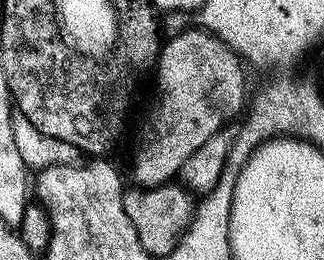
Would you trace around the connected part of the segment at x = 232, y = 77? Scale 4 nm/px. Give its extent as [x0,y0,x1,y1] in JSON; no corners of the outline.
[132,27,249,189]

